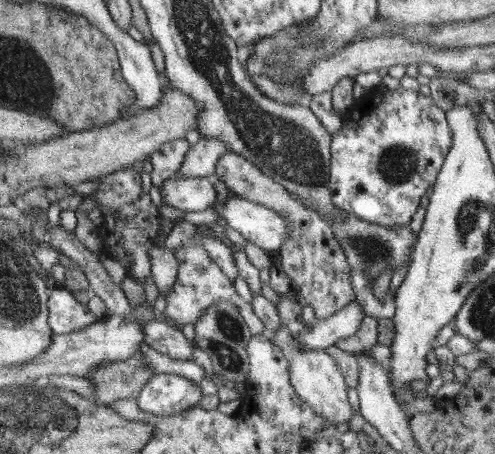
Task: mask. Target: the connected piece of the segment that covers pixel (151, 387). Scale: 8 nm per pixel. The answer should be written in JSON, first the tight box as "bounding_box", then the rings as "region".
{"bounding_box":[136,373,202,416],"region":[[[160,373],[148,380],[136,402],[146,414],[174,416],[198,405],[202,397],[199,384],[178,374]]]}

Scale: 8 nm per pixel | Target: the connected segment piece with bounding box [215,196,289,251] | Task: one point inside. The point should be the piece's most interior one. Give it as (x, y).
(261, 226)

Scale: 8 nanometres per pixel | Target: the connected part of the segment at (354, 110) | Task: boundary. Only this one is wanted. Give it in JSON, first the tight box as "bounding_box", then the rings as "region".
{"bounding_box":[328,87,452,227],"region":[[[380,87],[373,92],[367,91],[362,98],[357,99],[344,117],[343,124],[342,132],[331,135],[331,167],[328,189],[330,189],[330,192],[332,193],[333,203],[345,212],[348,212],[348,214],[354,214],[358,219],[369,224],[381,225],[382,227],[409,225],[412,217],[418,210],[418,207],[420,207],[422,196],[426,194],[428,188],[434,186],[438,172],[440,172],[446,156],[450,151],[452,145],[452,132],[448,125],[447,114],[442,108],[436,106],[434,99],[424,96],[424,94],[421,94],[420,92],[405,90],[403,87],[399,87],[397,90],[388,90]]]}

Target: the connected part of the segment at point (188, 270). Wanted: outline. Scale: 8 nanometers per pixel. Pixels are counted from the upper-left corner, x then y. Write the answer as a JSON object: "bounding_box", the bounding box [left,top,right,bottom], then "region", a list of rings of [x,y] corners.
{"bounding_box":[165,243,264,335],"region":[[[192,243],[189,246],[180,246],[180,248],[174,250],[173,254],[180,265],[176,280],[172,284],[168,296],[166,296],[168,305],[166,306],[165,312],[172,320],[179,323],[180,326],[184,324],[196,325],[198,324],[198,320],[206,314],[206,310],[212,306],[212,302],[228,300],[228,302],[232,302],[238,308],[238,312],[243,316],[252,335],[264,334],[264,324],[254,314],[251,304],[248,304],[239,295],[234,282],[223,272],[222,266],[214,262],[214,259],[210,257],[210,253],[202,248],[202,245]]]}

